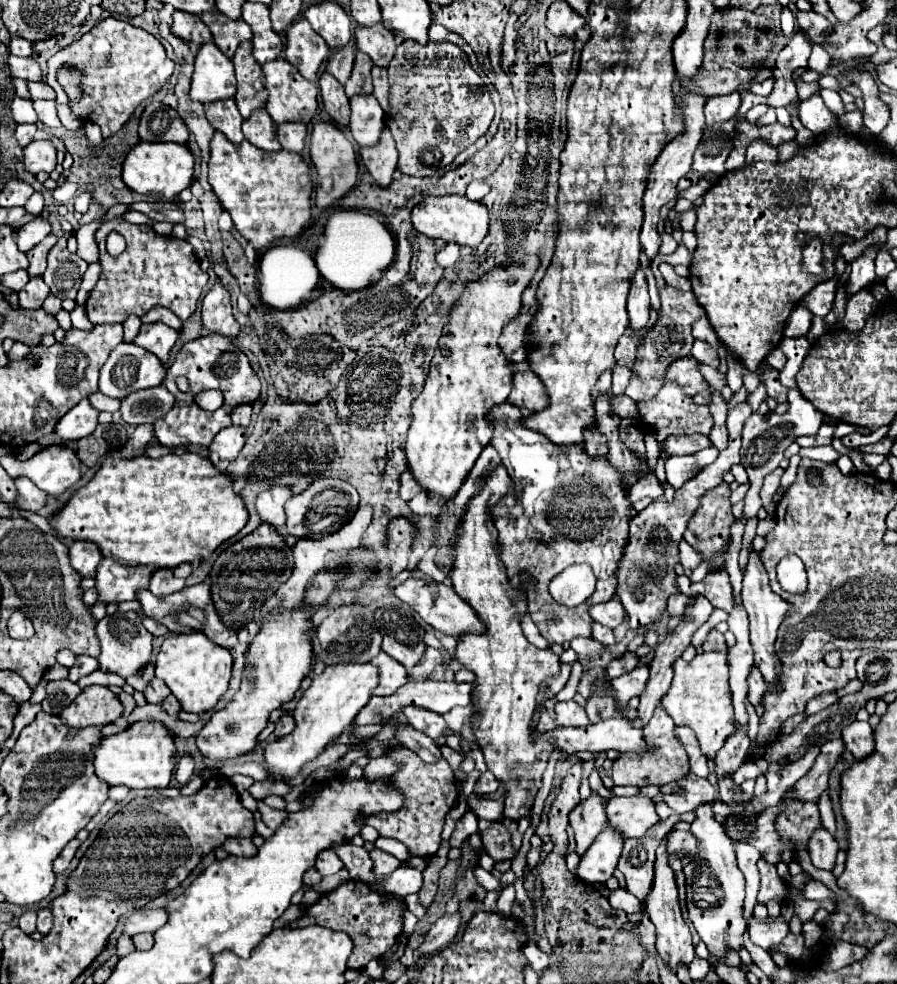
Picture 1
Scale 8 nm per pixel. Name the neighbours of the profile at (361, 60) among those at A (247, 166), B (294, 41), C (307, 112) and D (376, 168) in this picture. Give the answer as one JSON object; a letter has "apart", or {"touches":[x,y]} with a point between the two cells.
{"A":"apart","B":"apart","C":"apart","D":"apart"}

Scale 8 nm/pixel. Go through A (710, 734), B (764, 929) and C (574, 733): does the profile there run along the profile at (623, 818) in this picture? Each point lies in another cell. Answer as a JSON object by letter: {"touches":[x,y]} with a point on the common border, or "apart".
{"A":"apart","B":"apart","C":"apart"}

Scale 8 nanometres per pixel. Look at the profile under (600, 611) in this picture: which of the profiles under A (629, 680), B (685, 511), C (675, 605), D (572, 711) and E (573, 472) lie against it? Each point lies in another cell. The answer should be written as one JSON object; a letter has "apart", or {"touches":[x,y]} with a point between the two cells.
{"A":"apart","B":{"touches":[622,606]},"C":"apart","D":"apart","E":{"touches":[602,601]}}

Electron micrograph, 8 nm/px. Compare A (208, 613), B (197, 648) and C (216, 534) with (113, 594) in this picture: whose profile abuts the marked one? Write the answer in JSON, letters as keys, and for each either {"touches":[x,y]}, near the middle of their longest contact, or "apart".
{"A":{"touches":[140,590]},"B":"apart","C":{"touches":[128,564]}}

